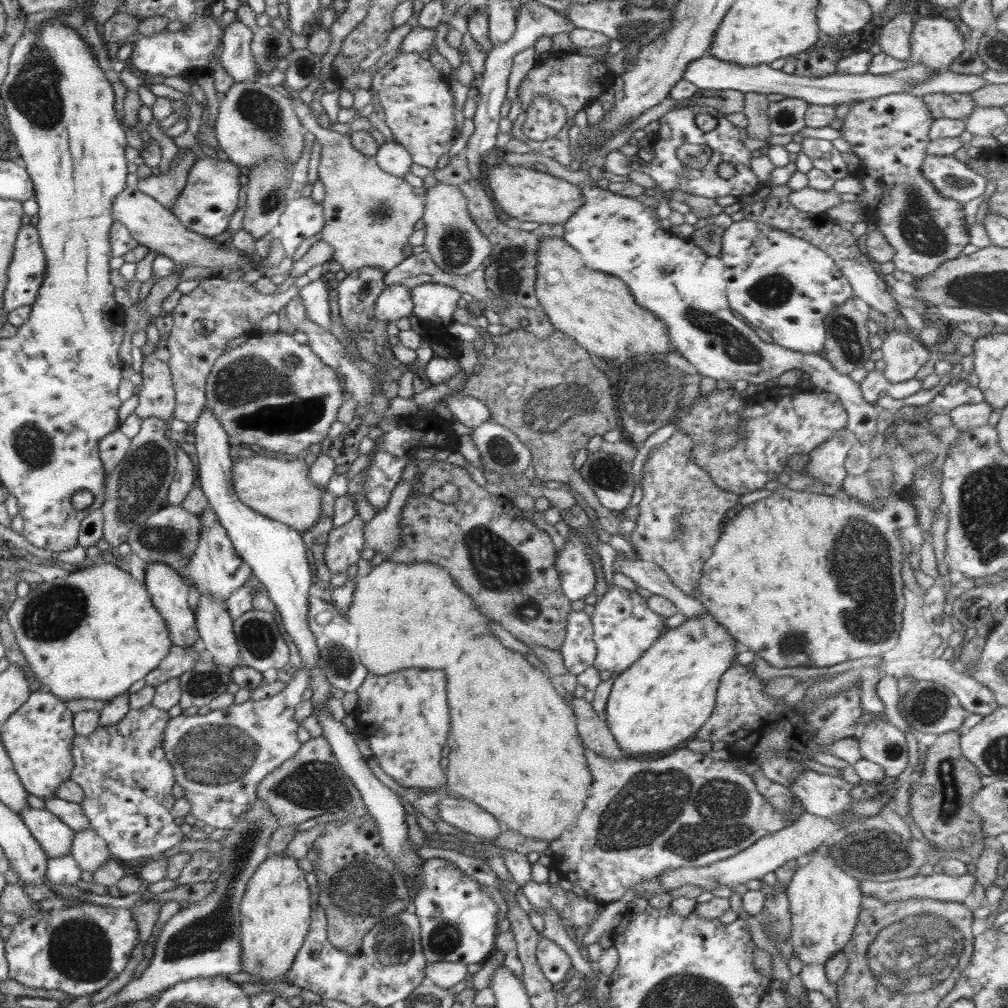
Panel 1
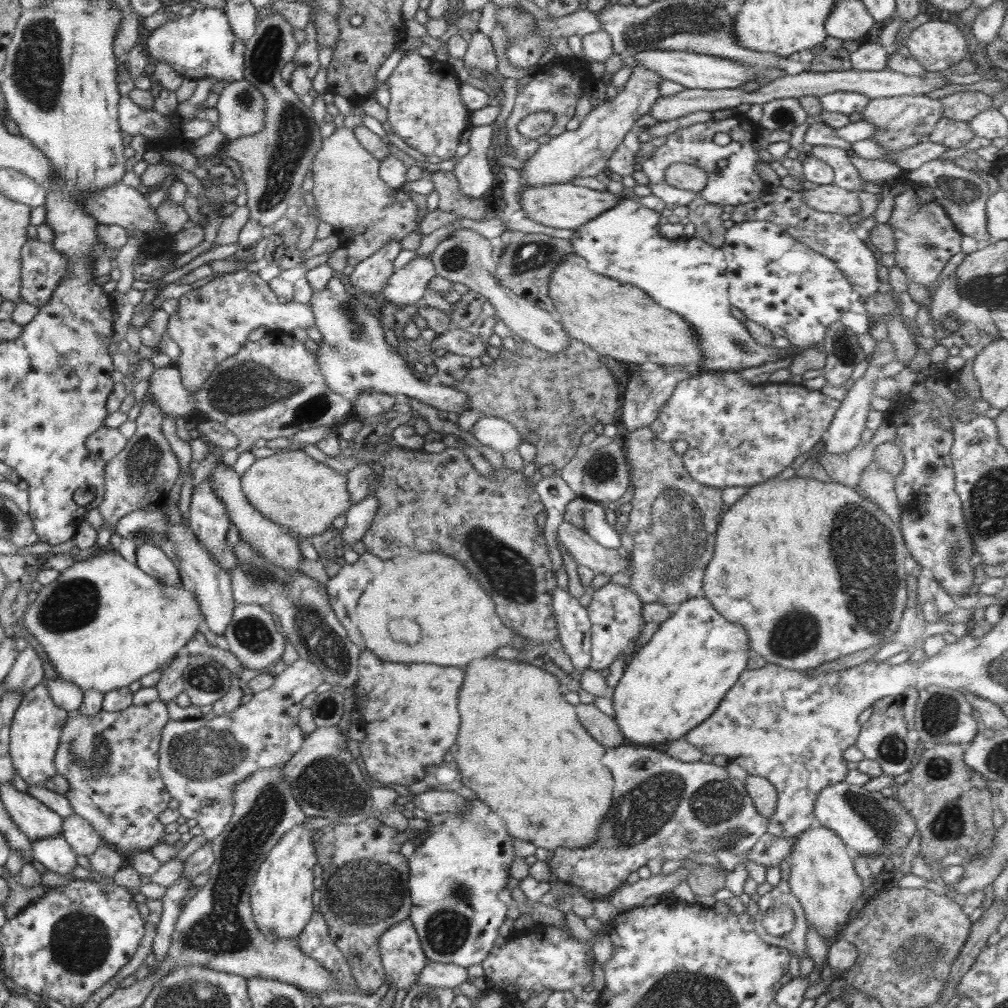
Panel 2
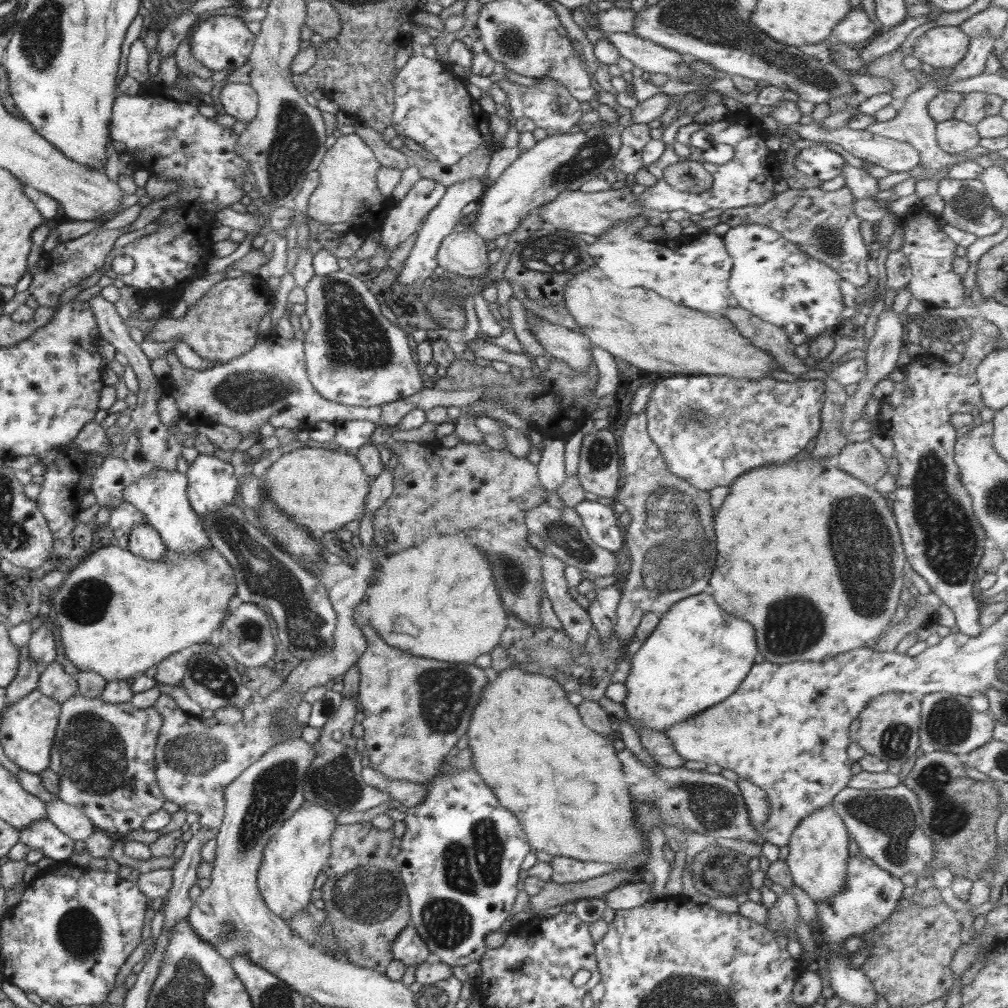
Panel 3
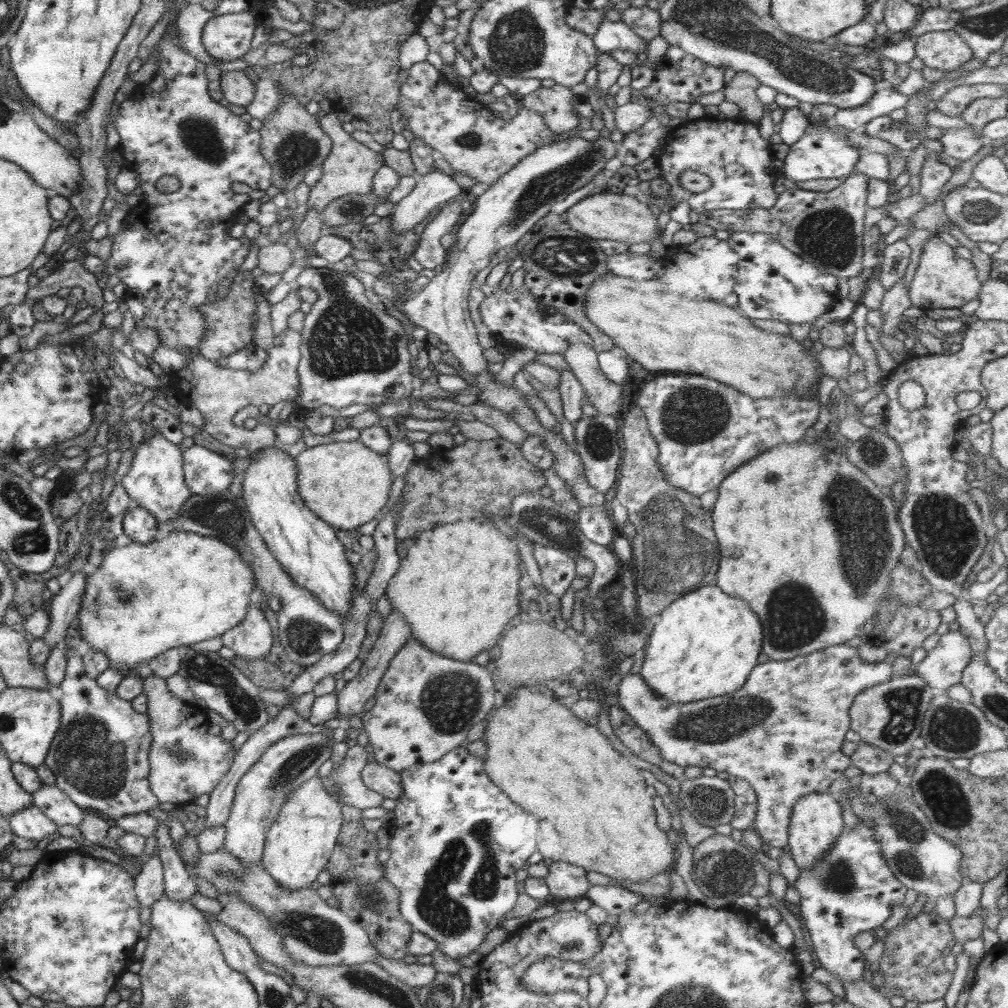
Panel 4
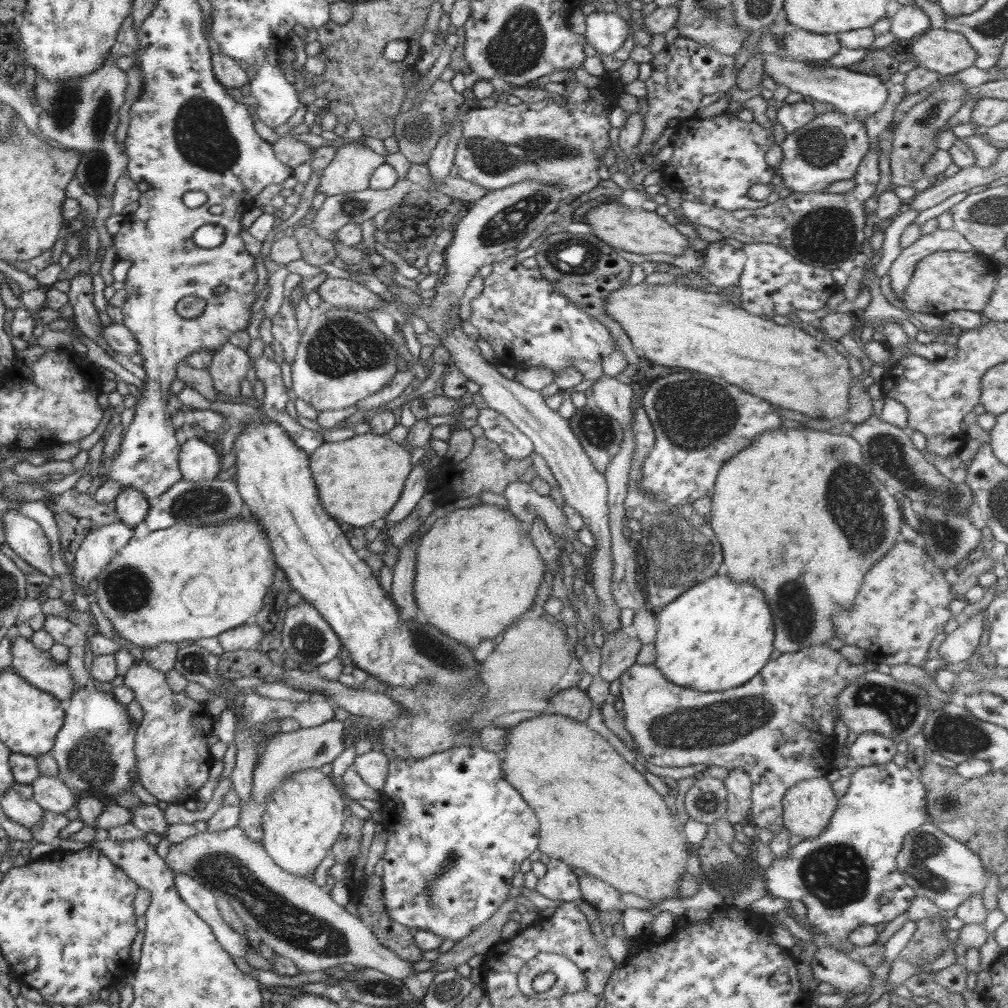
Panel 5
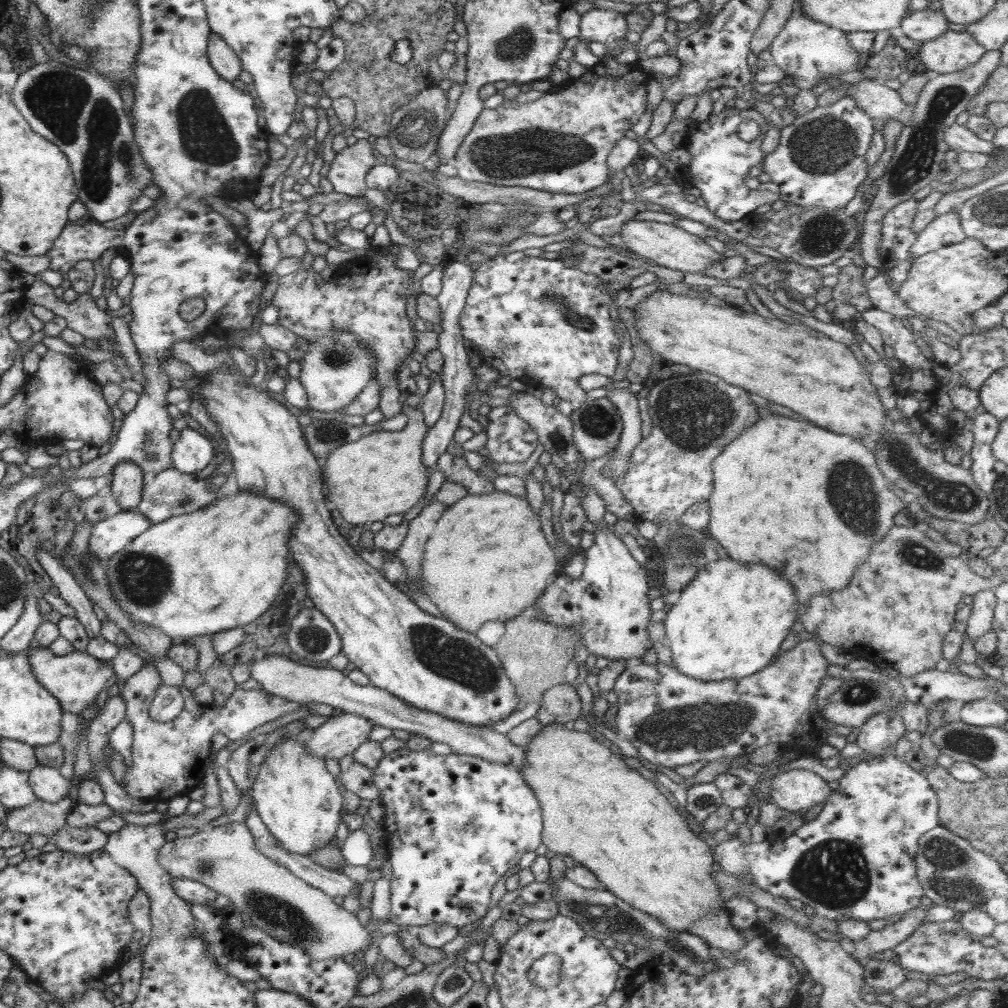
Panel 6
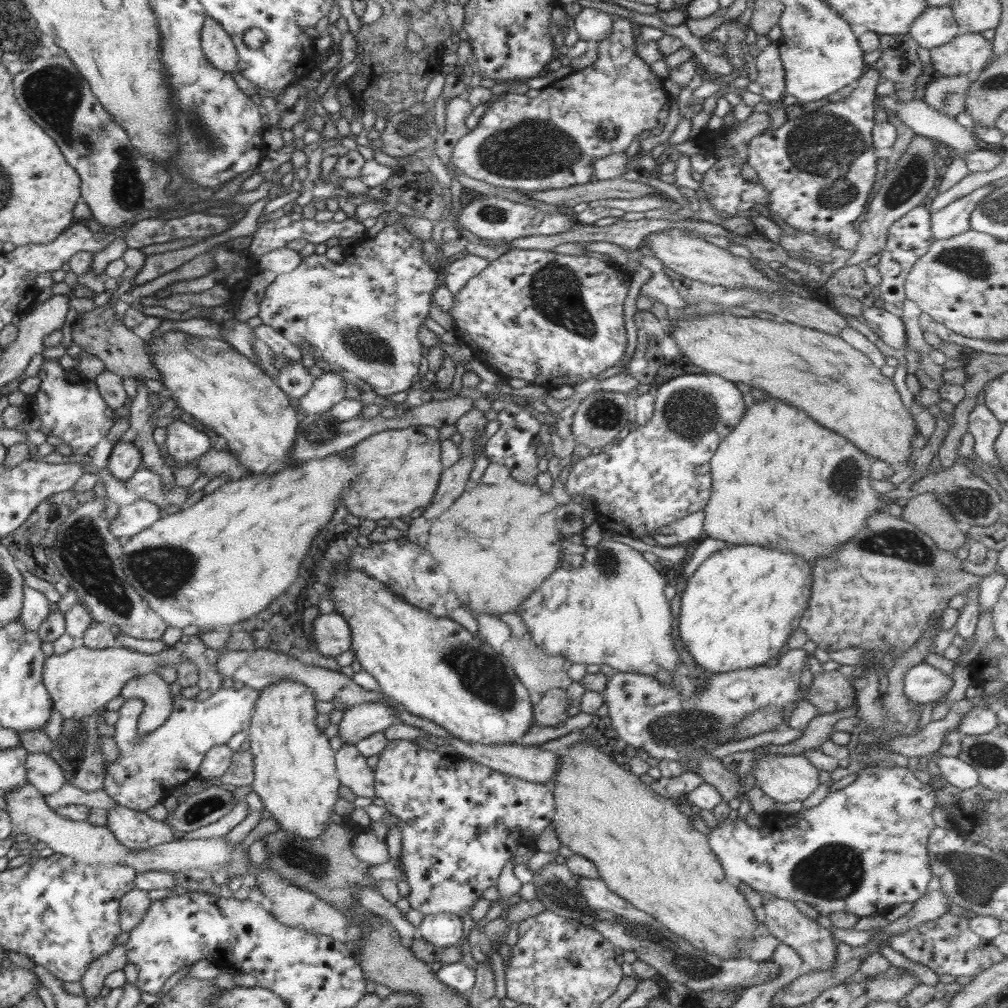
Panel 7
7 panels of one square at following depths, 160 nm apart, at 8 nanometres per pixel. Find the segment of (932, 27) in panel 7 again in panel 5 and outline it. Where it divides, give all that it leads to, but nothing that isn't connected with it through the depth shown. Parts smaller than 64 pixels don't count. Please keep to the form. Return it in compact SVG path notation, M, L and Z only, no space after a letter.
M914 3L900 6L891 18L890 32L896 39L916 39L930 26L929 17Z

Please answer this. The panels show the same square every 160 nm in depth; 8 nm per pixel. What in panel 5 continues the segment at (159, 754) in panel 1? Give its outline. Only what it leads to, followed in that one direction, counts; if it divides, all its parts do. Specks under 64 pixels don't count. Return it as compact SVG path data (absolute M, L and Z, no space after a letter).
M48 614L43 629L56 643L68 648L68 668L76 688L65 706L63 725L57 732L51 748L59 771L57 777L70 788L76 798L91 794L115 801L120 794L131 790L133 776L137 776L137 760L134 752L137 726L127 714L127 709L118 703L110 691L94 686L90 670L84 667L84 650L87 638L84 629L70 622L64 614Z

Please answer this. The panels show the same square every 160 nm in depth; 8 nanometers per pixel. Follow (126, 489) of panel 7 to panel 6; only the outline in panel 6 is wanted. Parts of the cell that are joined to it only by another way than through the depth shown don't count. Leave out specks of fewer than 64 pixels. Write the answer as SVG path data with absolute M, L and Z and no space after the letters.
M171 466L170 469L158 473L150 484L142 486L141 501L136 510L147 516L153 524L172 516L190 514L212 504L224 495L220 491L211 491L210 486L211 484L205 482L204 479L196 475L180 473Z

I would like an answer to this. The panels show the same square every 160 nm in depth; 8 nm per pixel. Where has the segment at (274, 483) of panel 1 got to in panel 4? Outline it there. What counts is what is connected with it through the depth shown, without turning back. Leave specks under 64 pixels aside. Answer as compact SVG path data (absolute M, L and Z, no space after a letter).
M359 440L319 444L295 457L298 471L298 494L320 519L336 529L359 529L380 513L396 477L388 466L386 454L370 450Z

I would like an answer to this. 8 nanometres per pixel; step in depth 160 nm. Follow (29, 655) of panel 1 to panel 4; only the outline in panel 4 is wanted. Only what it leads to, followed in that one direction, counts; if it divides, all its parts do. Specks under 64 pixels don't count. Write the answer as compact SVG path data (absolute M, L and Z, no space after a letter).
M171 530L168 536L161 540L157 537L148 544L132 541L121 548L110 547L108 551L105 551L99 567L87 572L85 593L76 620L80 621L82 642L87 646L91 646L91 648L95 648L95 650L103 652L110 661L109 668L118 669L125 666L126 669L131 669L143 660L150 660L162 654L165 650L186 645L190 646L190 644L202 642L202 640L216 638L216 636L220 636L227 630L234 628L248 617L248 602L254 589L256 589L254 573L241 559L241 554L235 549L235 546L228 546L226 542L222 542L218 538L210 538L194 532Z

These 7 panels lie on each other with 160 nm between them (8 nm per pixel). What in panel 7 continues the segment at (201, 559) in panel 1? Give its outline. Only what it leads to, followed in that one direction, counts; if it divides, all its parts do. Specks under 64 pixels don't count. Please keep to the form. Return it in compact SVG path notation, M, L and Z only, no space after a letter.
M175 419L166 428L168 435L164 444L176 462L191 462L211 449L208 435L186 422Z

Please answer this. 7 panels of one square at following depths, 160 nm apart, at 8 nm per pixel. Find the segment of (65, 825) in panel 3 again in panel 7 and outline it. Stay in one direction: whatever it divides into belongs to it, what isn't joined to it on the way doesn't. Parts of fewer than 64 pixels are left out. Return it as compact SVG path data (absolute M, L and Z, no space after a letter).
M28 753L25 769L27 781L33 784L44 796L58 792L66 782L60 765L49 754Z

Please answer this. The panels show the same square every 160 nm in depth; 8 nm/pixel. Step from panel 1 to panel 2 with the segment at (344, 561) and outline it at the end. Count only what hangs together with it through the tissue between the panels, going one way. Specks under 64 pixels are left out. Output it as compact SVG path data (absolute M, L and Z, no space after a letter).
M369 493L360 502L352 505L346 512L346 525L342 529L343 542L347 544L346 550L362 540L365 532L371 527L379 502L375 494Z

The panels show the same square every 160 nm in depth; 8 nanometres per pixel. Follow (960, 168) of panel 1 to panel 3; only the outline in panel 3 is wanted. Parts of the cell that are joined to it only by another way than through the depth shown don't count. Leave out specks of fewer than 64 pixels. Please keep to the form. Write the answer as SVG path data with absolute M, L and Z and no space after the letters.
M945 177L940 180L937 192L942 197L942 200L944 200L942 217L948 224L960 230L971 232L977 238L996 234L1002 228L1004 216L1001 216L991 205L985 186L980 179L959 180Z

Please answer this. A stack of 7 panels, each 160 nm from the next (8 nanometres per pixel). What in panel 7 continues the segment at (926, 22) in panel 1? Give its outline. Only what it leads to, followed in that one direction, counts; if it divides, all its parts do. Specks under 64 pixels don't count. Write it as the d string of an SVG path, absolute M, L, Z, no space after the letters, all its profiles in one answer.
M966 33L955 36L952 41L930 49L931 56L931 71L938 71L941 76L962 76L975 75L980 73L992 59L993 59L993 44L980 33Z

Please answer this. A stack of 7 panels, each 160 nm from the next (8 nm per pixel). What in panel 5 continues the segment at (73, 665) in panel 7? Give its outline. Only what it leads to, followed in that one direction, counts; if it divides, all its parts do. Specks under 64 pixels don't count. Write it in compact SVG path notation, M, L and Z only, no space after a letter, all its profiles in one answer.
M16 632L11 638L11 668L32 686L67 702L76 688L66 662L56 662L49 651L40 650L34 643Z

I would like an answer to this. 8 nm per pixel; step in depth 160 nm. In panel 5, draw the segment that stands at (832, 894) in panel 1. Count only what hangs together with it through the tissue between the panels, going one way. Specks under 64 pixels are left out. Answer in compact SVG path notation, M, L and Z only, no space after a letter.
M826 777L801 780L794 786L789 787L784 793L782 799L782 824L788 830L789 835L804 837L804 840L816 838L826 831L826 827L828 827L828 823L830 823L830 819L834 815L838 799Z

